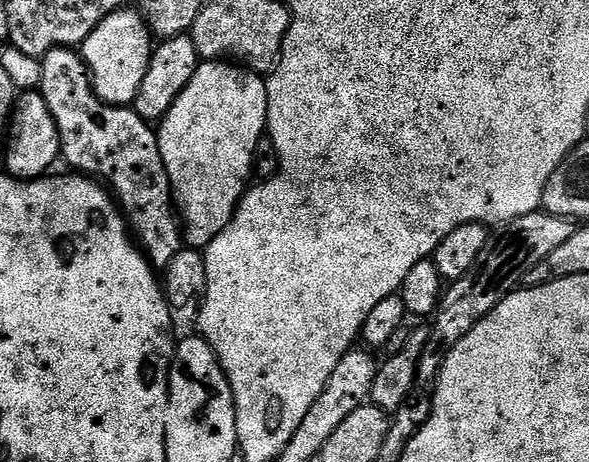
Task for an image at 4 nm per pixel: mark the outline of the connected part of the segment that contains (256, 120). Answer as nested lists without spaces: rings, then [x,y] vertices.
[[[227,60],[200,61],[193,80],[177,96],[173,108],[158,123],[161,160],[169,172],[174,205],[181,219],[186,245],[205,248],[231,223],[239,202],[249,189],[255,169],[257,144],[267,129],[267,84],[254,70]]]

